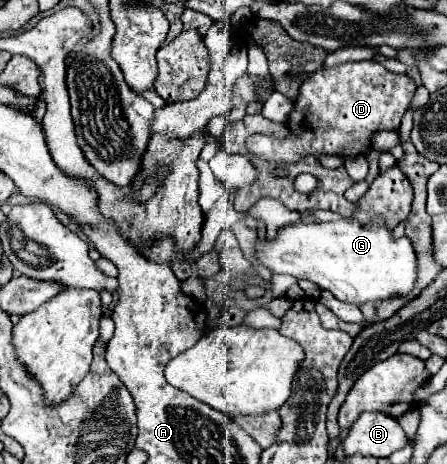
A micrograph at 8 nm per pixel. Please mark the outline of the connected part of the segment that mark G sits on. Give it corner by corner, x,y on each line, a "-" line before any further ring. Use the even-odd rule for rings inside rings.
338,220
338,222
320,222
306,224
296,222
278,230
274,238
256,238
254,242
258,264
266,266
272,274
290,274
296,278
308,278
318,284
322,290
330,290
338,300
350,304
376,304
388,300
394,294
408,294
416,282
416,254
406,236
394,240
392,230
384,226
384,222
362,224
358,220

